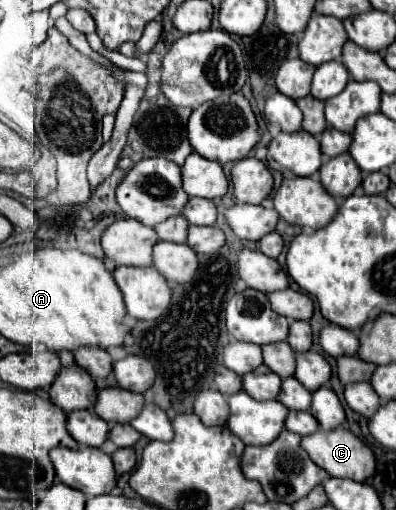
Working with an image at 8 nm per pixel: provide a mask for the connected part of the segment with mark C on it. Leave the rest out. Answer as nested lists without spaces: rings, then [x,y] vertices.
[[[336,427],[330,431],[318,429],[316,433],[310,433],[306,437],[302,437],[302,449],[312,457],[312,461],[316,465],[320,465],[322,469],[328,471],[328,475],[332,477],[340,477],[340,479],[352,479],[352,481],[366,481],[374,469],[376,469],[376,459],[374,453],[348,429],[344,427]]]

